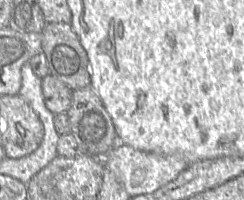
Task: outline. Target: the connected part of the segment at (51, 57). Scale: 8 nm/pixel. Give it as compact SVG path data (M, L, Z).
M47 23L42 31L41 47L50 75L73 91L91 86L89 59L71 24Z

